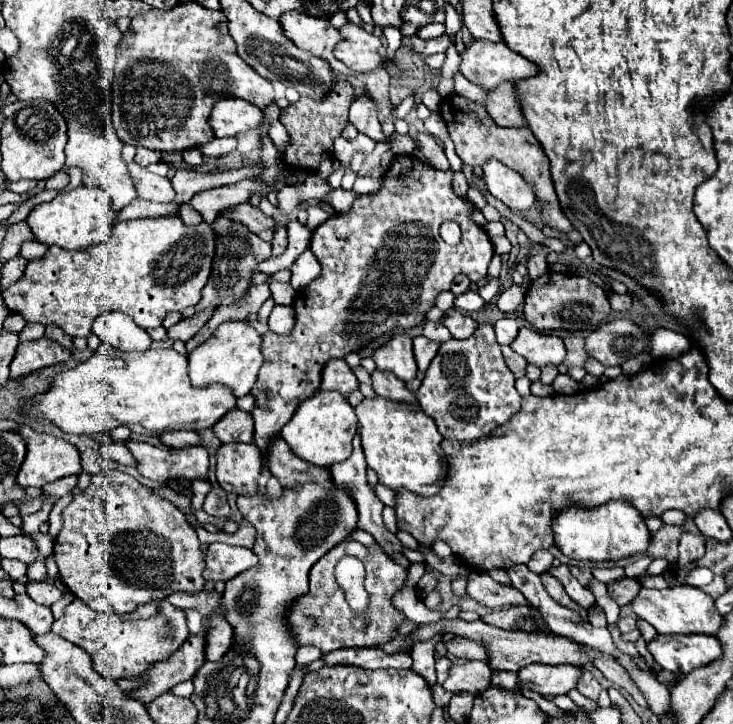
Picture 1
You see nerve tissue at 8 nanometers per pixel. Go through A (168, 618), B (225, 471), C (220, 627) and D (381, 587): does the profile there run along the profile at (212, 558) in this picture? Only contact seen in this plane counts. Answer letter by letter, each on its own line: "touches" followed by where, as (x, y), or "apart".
A: apart
B: apart
C: apart
D: apart

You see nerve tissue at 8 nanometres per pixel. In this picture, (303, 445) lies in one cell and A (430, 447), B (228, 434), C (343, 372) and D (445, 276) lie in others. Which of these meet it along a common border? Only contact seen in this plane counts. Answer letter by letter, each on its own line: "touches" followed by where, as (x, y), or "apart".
A: touches (357, 419)
B: apart
C: touches (334, 390)
D: touches (296, 409)

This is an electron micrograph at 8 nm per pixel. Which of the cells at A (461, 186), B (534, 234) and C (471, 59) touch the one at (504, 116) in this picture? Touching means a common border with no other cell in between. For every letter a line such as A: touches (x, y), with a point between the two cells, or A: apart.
A: apart
B: apart
C: touches (501, 84)

